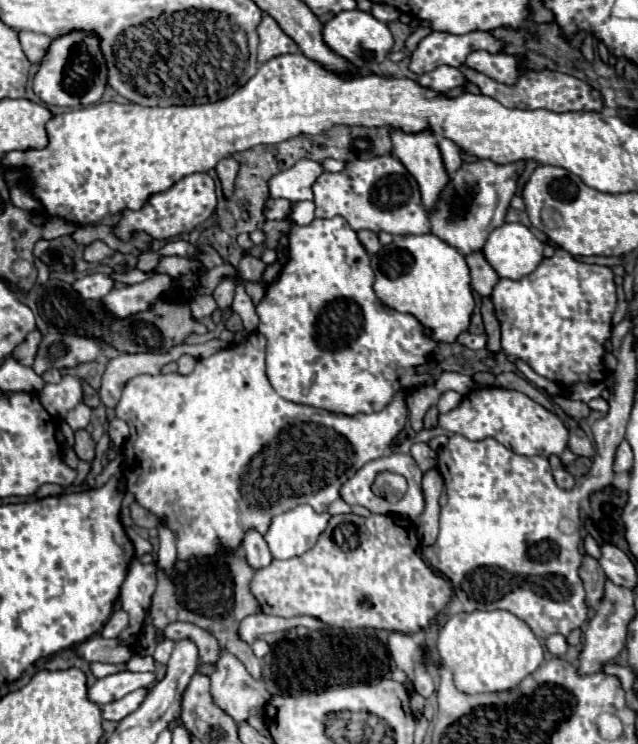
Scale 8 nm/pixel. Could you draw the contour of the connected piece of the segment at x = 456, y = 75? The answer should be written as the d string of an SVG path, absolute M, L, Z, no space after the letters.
M439 66L433 72L423 74L419 80L419 86L435 92L435 94L447 94L449 90L461 86L465 82L463 74L451 66Z

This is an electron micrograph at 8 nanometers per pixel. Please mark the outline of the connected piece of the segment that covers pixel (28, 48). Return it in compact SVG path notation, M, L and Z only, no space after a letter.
M19 32L19 40L23 46L23 52L27 54L27 58L31 60L31 64L41 64L41 58L45 56L45 52L49 50L49 42L51 38L45 34L35 34L35 32Z

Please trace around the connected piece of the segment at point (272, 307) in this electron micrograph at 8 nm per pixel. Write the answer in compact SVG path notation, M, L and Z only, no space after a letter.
M315 218L307 226L291 228L289 260L279 278L267 286L257 316L257 332L267 340L267 378L289 402L335 414L371 414L383 410L397 392L411 392L431 382L431 374L419 374L417 366L435 360L439 344L425 334L415 316L391 310L375 296L369 254L343 218Z

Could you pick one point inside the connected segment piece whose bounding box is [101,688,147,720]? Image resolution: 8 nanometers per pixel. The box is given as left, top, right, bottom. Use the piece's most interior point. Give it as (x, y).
(119, 709)

